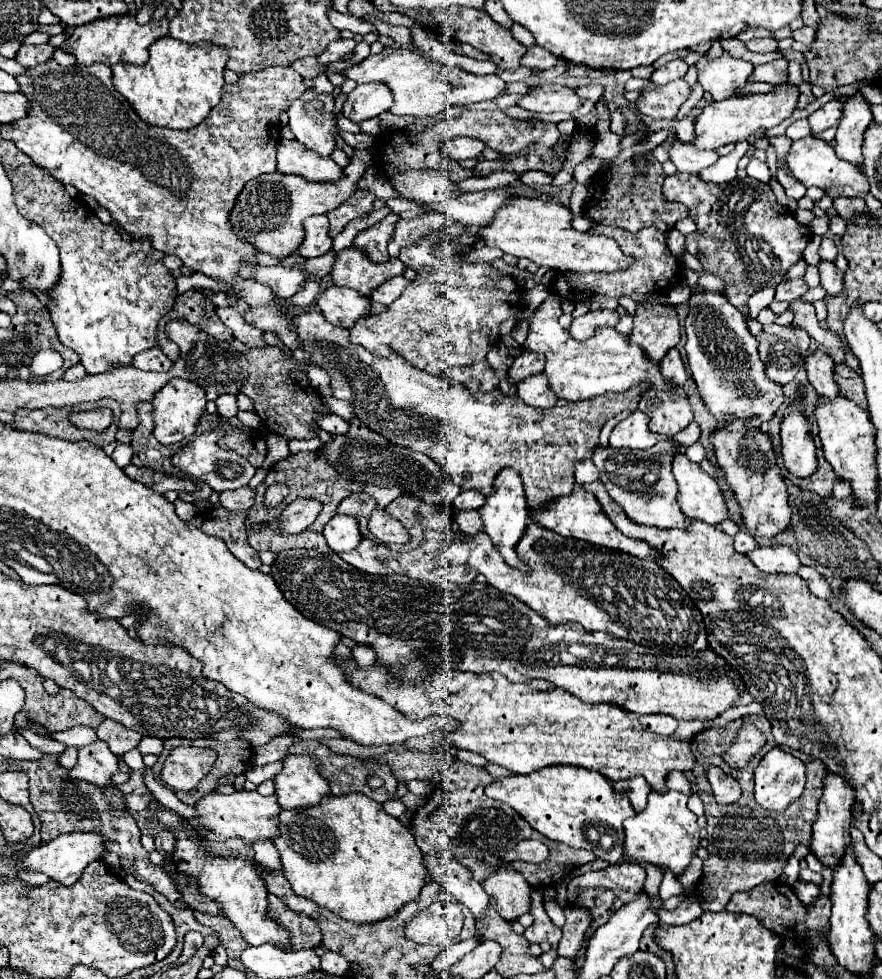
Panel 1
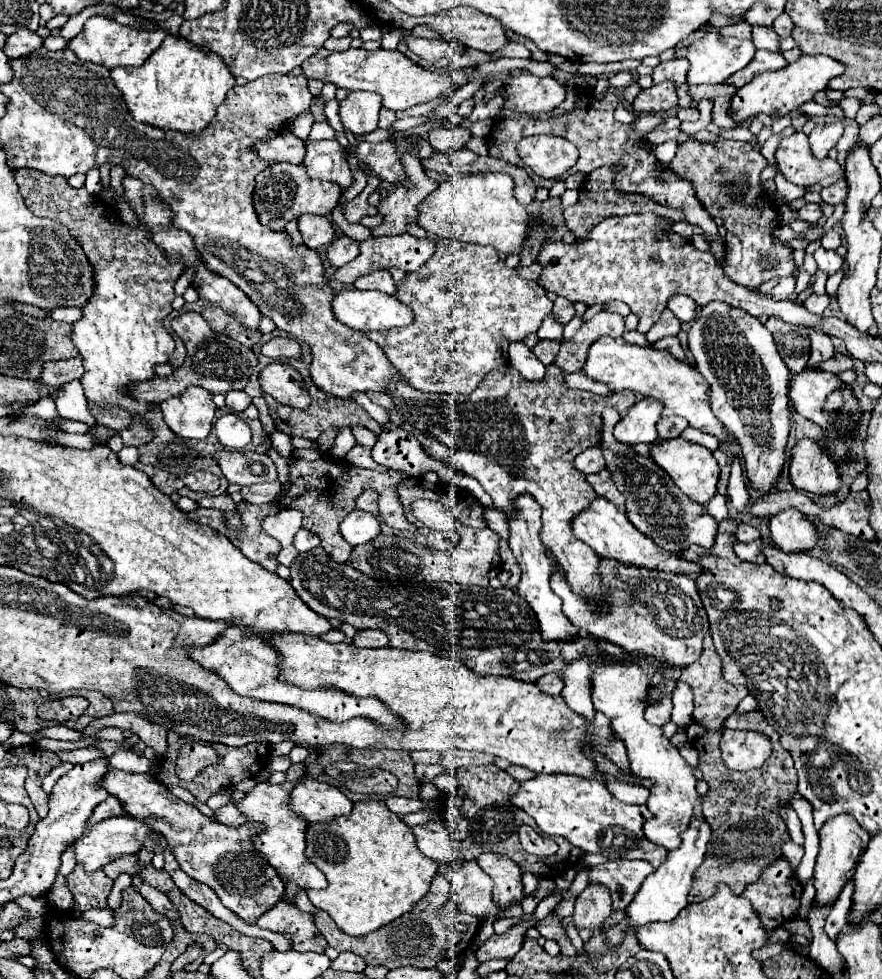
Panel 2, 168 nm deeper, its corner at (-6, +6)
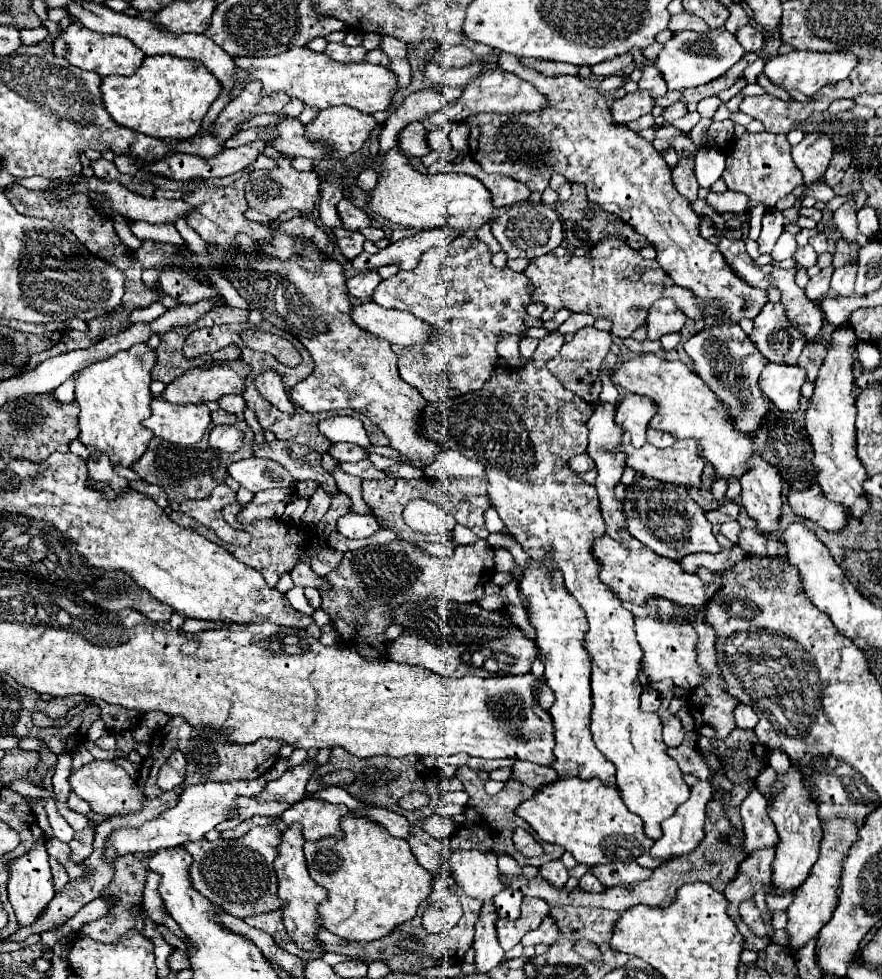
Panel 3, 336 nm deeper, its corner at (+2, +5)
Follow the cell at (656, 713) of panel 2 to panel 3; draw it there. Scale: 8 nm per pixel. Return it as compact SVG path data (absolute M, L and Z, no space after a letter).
M644 691L640 697L642 711L656 711L662 705L662 695L658 691Z

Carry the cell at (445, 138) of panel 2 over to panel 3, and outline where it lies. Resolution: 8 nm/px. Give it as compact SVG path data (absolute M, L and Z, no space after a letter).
M414 121L414 123L408 123L400 135L398 135L398 147L404 155L408 157L422 157L426 155L430 149L426 145L426 131L424 131L424 125Z

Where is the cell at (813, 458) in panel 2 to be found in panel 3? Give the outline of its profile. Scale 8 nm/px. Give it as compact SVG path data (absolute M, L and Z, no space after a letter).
M818 485L808 487L804 491L792 489L788 493L788 503L796 515L820 525L826 531L840 531L846 527L846 509L840 507L840 503L824 499L824 493Z

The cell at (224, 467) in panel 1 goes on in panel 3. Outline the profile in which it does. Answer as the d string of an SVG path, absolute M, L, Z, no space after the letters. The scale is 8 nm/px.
M242 459L228 467L228 475L250 491L264 491L272 487L296 489L298 481L276 461L268 459Z

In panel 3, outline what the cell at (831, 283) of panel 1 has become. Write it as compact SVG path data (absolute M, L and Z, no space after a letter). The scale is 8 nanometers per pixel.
M806 245L806 247L798 247L796 253L794 253L792 257L796 259L798 265L802 265L802 267L806 267L806 269L812 267L812 265L816 265L816 259L818 259L816 251L812 251L810 245Z

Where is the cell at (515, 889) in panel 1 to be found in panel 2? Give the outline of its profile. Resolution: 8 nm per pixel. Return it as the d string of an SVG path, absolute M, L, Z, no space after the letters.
M494 852L482 854L476 860L480 868L494 880L494 898L502 908L512 906L514 902L524 900L522 886L522 868L508 856L498 856Z

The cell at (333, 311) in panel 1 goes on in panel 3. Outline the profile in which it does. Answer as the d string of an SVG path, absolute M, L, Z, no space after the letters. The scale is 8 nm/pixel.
M374 301L356 305L352 309L352 319L364 331L384 337L394 345L420 345L434 335L434 327L422 319L406 311L380 307Z

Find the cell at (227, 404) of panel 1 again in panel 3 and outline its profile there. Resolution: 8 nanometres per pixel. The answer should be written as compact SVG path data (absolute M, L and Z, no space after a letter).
M226 395L224 399L218 401L218 405L220 405L220 409L224 409L228 413L234 413L234 415L242 413L246 409L246 401L244 401L242 395Z

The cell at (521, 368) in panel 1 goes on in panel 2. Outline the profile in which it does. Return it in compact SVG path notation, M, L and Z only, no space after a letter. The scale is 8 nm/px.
M540 340L536 346L534 346L534 354L538 356L538 360L546 366L550 366L558 354L558 348L560 348L560 342L550 342L550 340Z

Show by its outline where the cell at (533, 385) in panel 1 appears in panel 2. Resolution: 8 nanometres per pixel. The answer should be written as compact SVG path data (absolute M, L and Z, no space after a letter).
M512 342L508 348L510 364L532 382L542 382L546 378L546 366L534 356L534 352L524 342Z

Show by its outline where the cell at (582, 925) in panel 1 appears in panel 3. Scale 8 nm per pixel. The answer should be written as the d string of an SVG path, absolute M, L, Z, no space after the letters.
M586 871L586 875L580 879L580 887L586 889L586 891L604 891L606 887L596 879L596 875L592 871Z

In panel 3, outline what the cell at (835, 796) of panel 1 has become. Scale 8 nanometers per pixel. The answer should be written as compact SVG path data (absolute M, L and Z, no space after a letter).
M850 819L828 821L822 827L824 827L824 839L820 845L820 857L814 863L806 883L794 893L794 901L786 909L786 913L788 913L788 925L786 925L788 945L786 945L786 949L790 953L802 949L810 939L816 939L820 929L830 921L830 917L836 909L836 903L838 903L838 883L840 883L840 873L842 873L842 861L848 853L848 847L856 841L858 827Z

